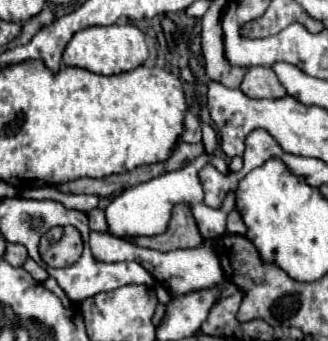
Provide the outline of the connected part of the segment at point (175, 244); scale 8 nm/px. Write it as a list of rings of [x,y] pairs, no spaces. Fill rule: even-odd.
[[[178,203],[178,205],[174,205],[172,219],[164,233],[152,235],[152,237],[134,237],[134,243],[142,245],[142,247],[158,249],[158,251],[196,247],[200,243],[200,229],[192,217],[190,207]]]

